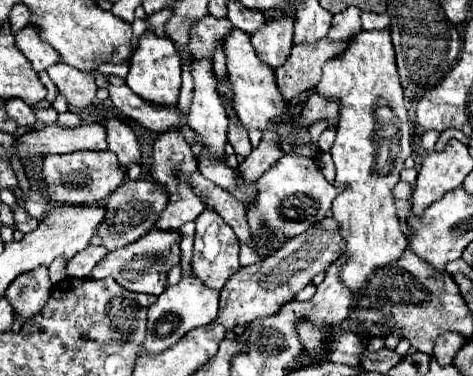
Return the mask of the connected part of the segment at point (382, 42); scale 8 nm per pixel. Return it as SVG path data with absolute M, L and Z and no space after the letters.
M388 29L360 31L356 37L350 39L348 49L344 53L346 55L324 63L324 73L316 91L324 99L336 101L340 105L340 115L336 123L338 135L330 149L330 155L336 165L334 185L336 189L340 189L338 197L332 203L332 215L340 223L340 235L344 235L346 241L342 255L348 261L344 267L340 267L340 277L354 291L354 295L358 295L360 287L364 287L364 283L368 281L368 275L372 275L376 269L382 269L386 263L400 259L404 247L408 245L408 239L398 227L396 197L392 189L400 181L400 171L404 167L406 157L412 153L412 147L410 147L410 121L404 105L390 31Z

